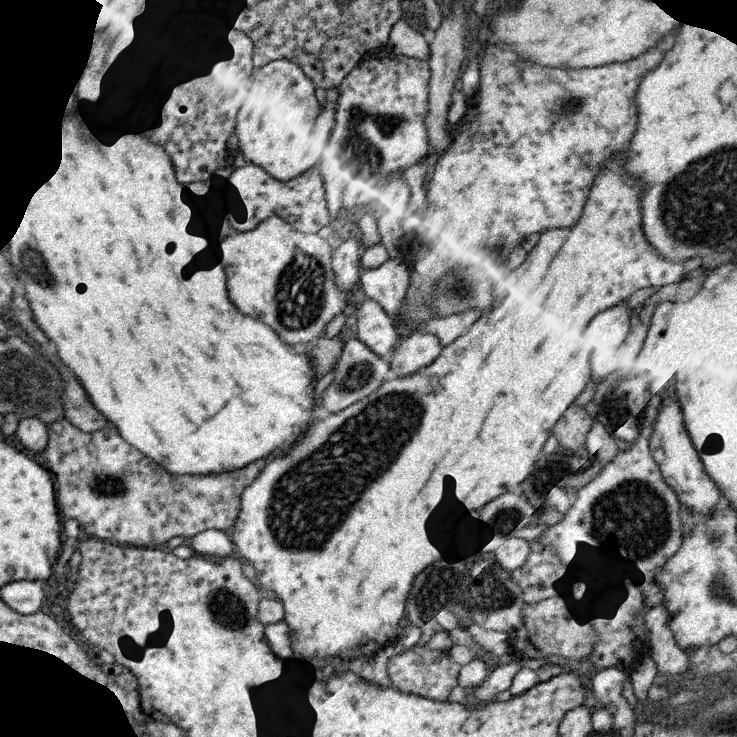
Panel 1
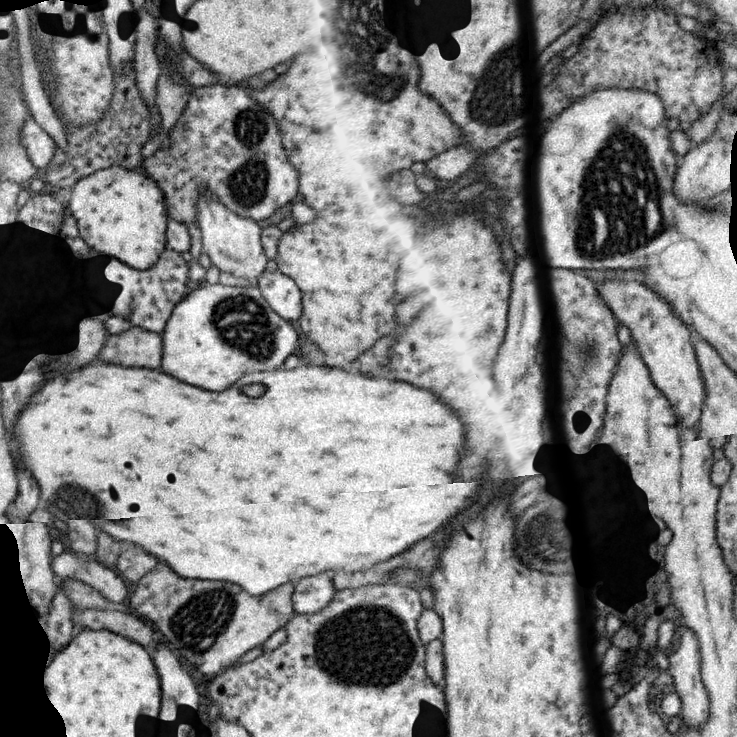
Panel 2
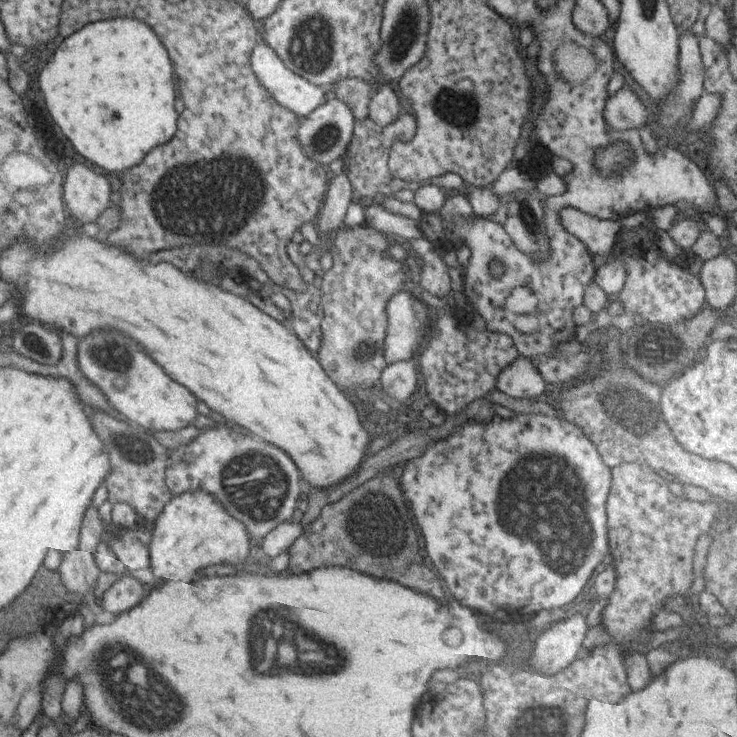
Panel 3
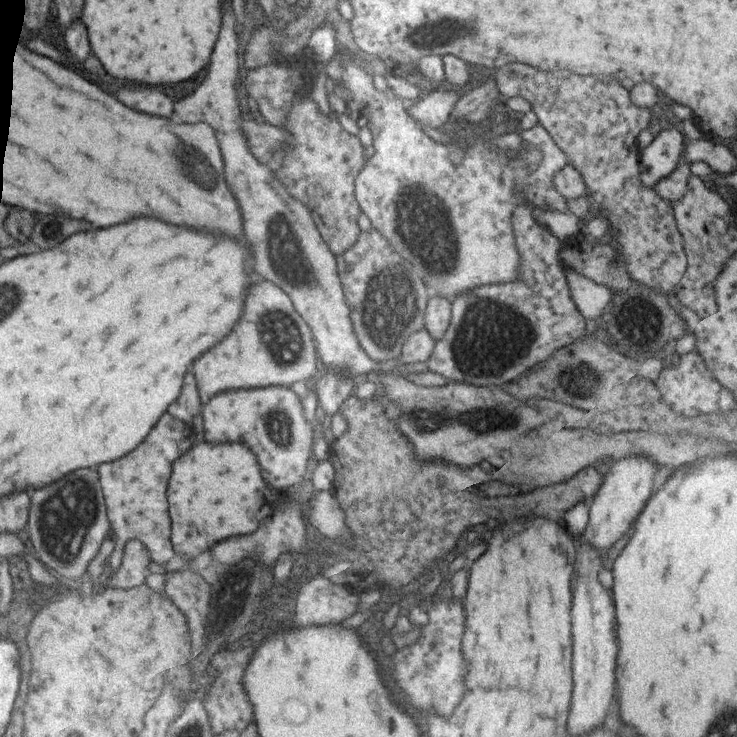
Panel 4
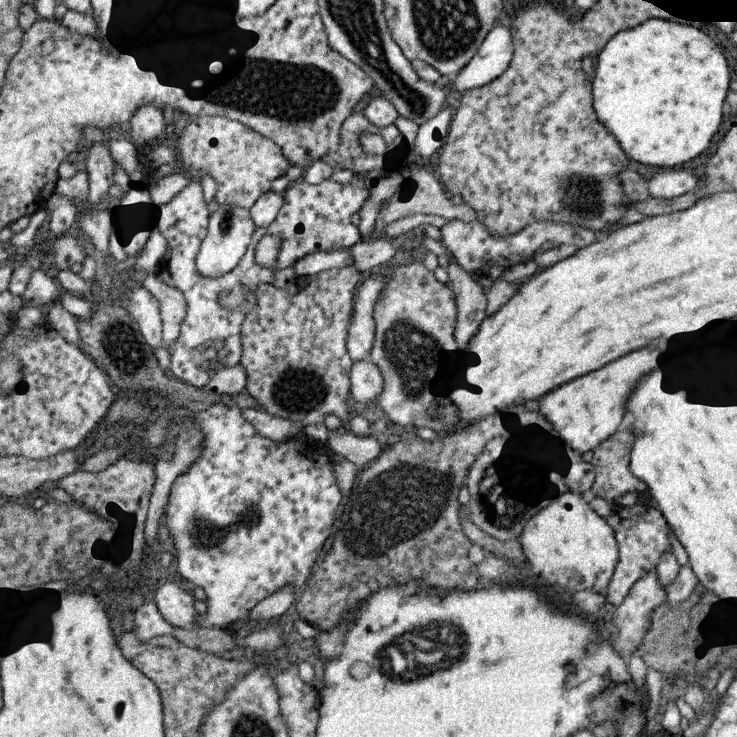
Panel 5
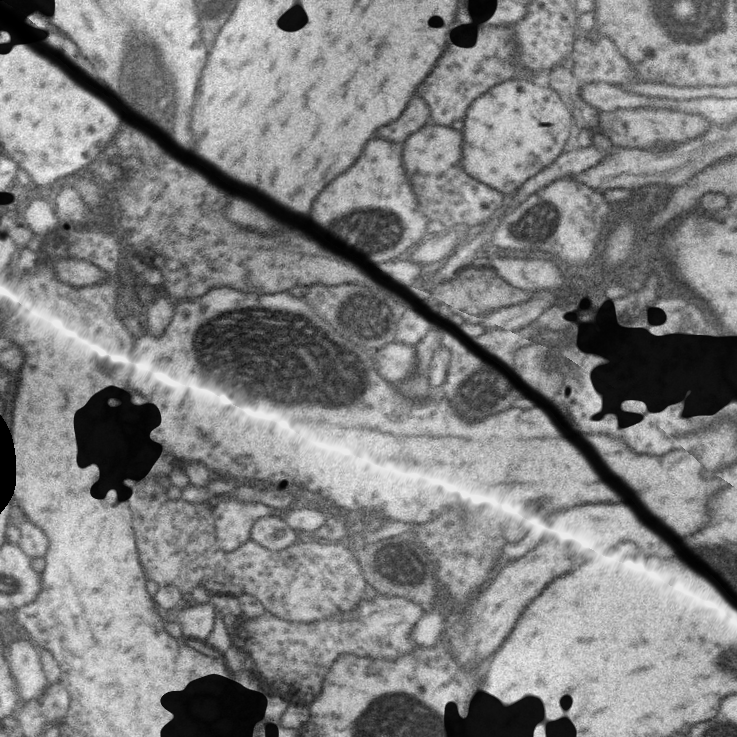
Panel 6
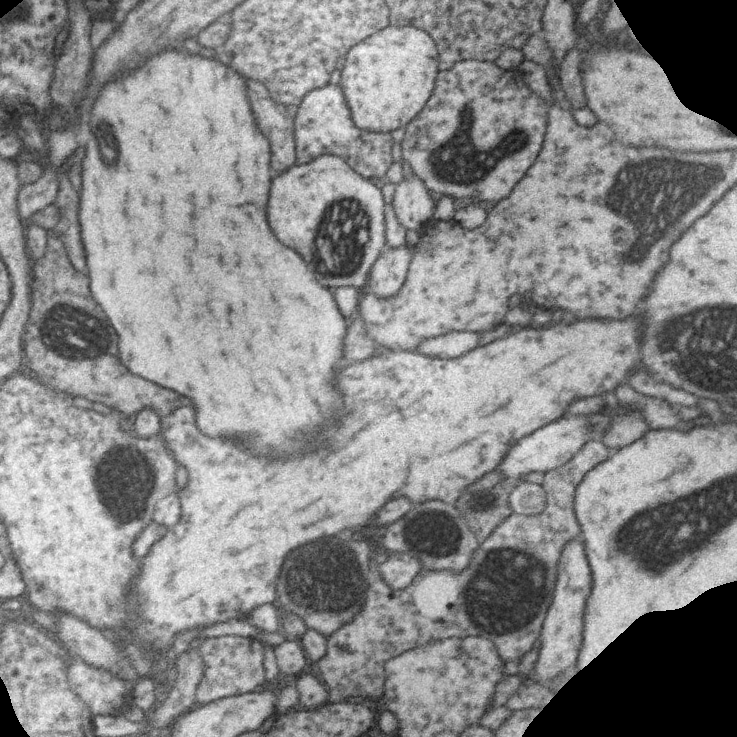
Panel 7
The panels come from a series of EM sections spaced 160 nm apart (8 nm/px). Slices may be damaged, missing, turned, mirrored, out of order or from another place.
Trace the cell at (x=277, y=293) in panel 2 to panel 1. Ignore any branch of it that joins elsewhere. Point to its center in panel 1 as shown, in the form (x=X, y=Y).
(x=374, y=330)

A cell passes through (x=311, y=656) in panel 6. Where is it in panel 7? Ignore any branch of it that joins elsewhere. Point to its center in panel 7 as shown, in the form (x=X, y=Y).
(x=502, y=592)

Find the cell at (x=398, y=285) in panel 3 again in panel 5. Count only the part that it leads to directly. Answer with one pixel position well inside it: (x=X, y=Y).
(x=416, y=347)

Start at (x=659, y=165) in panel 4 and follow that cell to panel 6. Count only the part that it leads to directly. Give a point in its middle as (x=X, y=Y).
(x=197, y=619)

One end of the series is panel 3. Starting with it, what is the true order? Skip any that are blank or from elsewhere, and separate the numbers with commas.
3, 5, 4, 6, 1, 7, 2

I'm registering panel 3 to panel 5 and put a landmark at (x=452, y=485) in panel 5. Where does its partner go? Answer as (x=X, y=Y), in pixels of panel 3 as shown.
(x=306, y=494)

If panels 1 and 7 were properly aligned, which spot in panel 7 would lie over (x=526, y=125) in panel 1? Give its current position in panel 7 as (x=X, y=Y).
(x=612, y=194)

